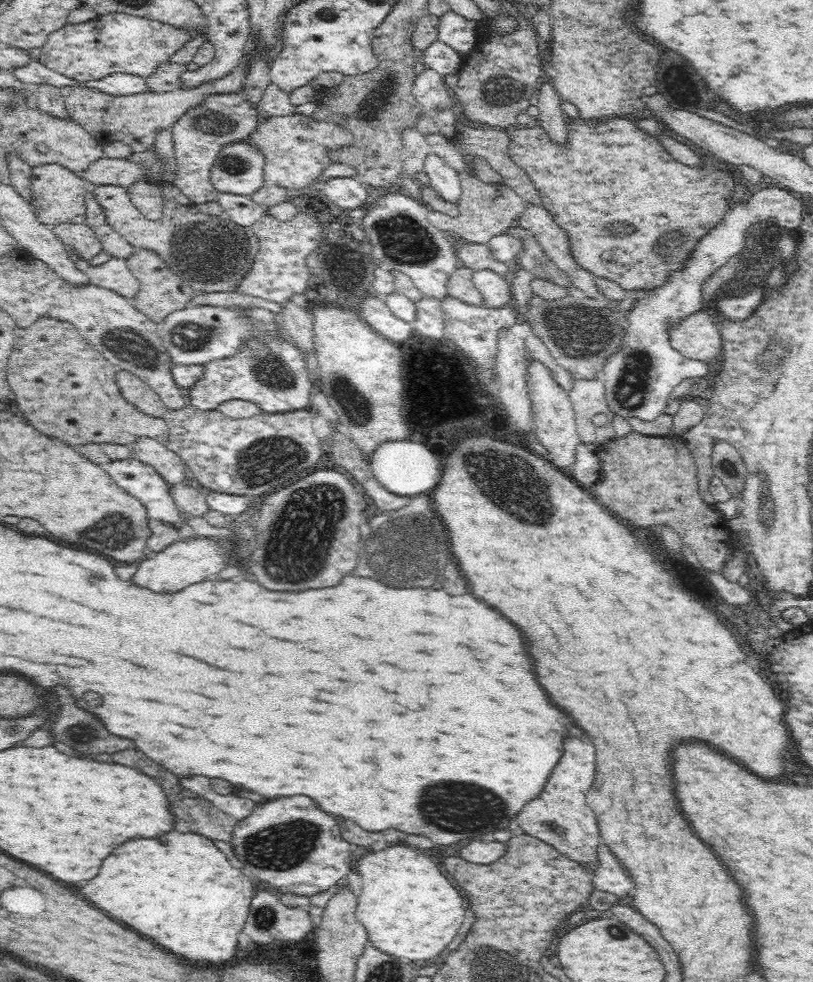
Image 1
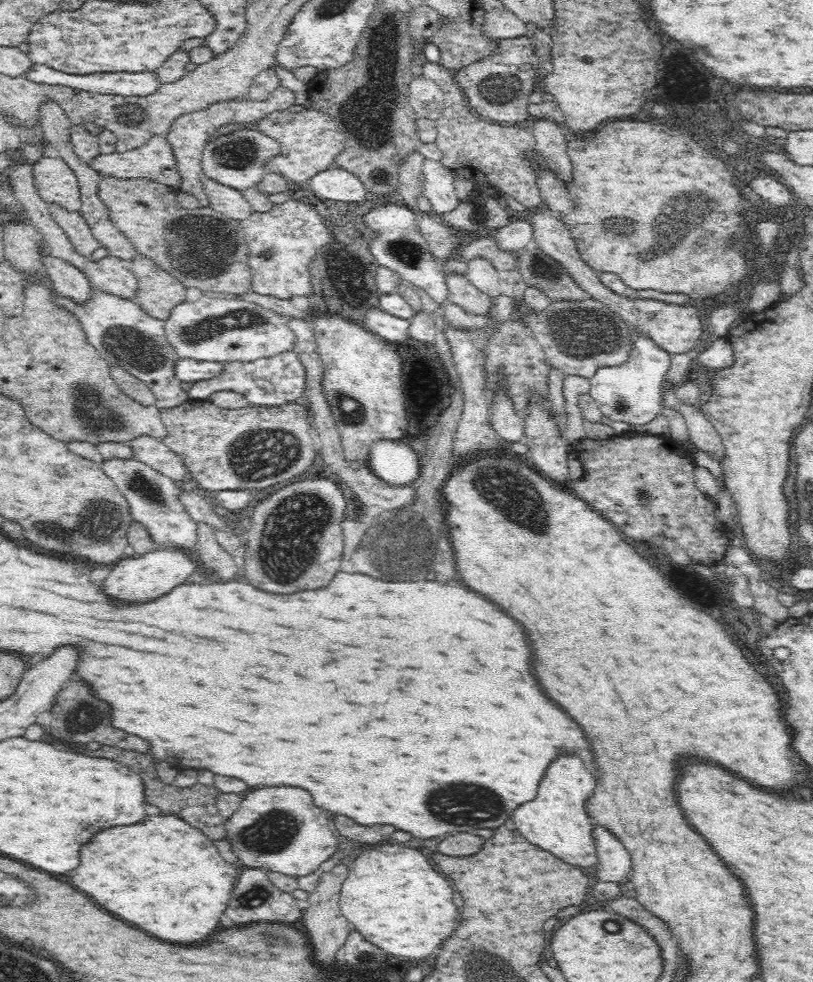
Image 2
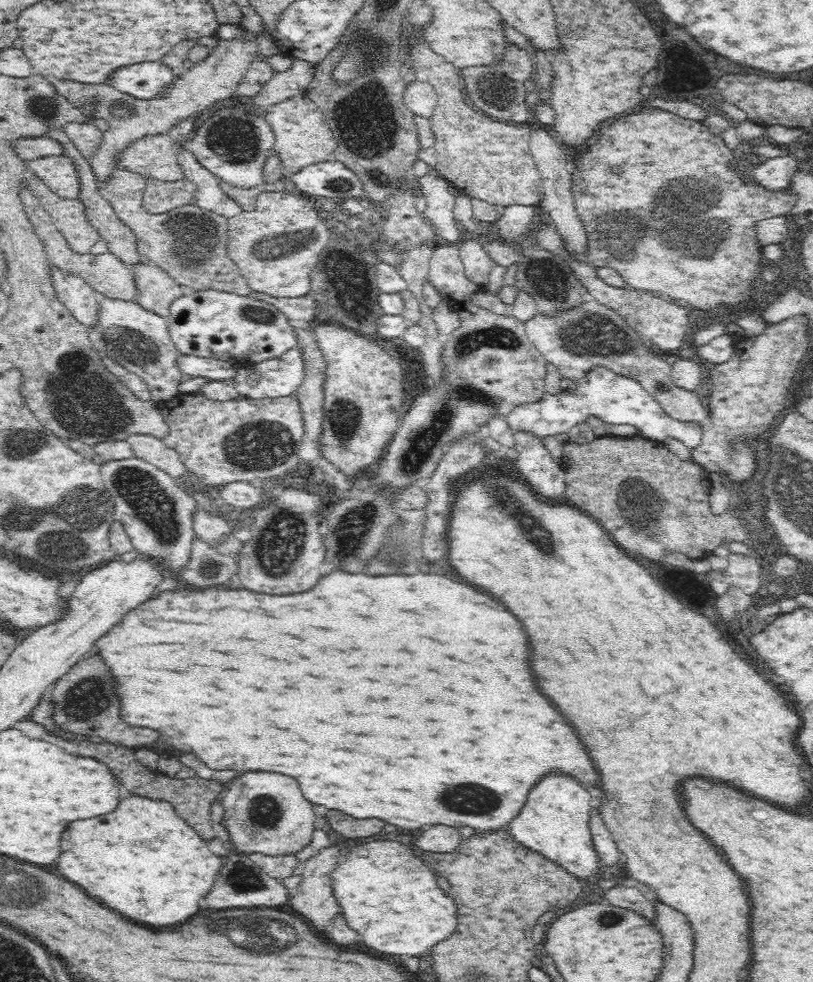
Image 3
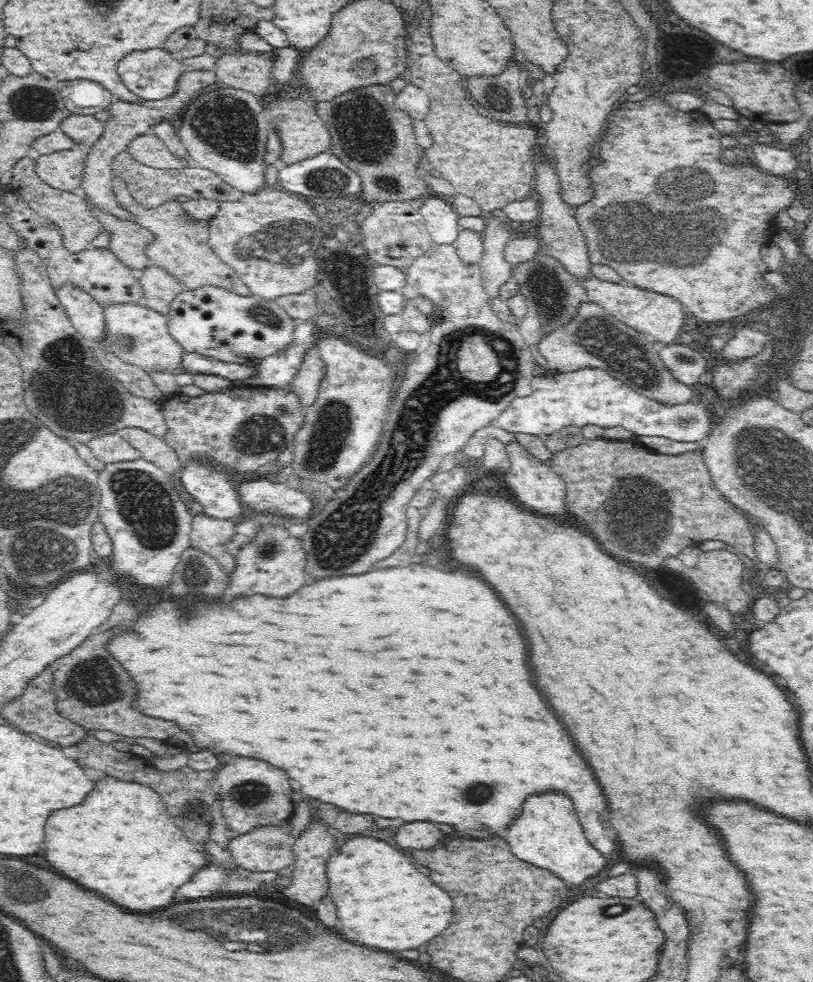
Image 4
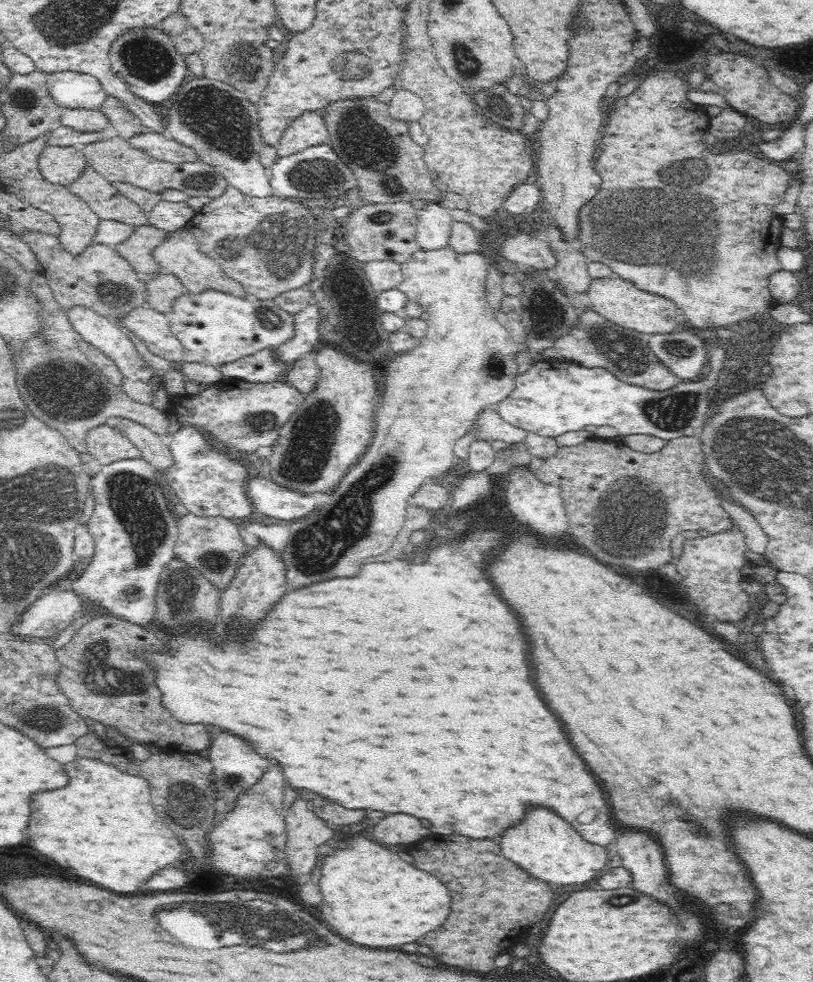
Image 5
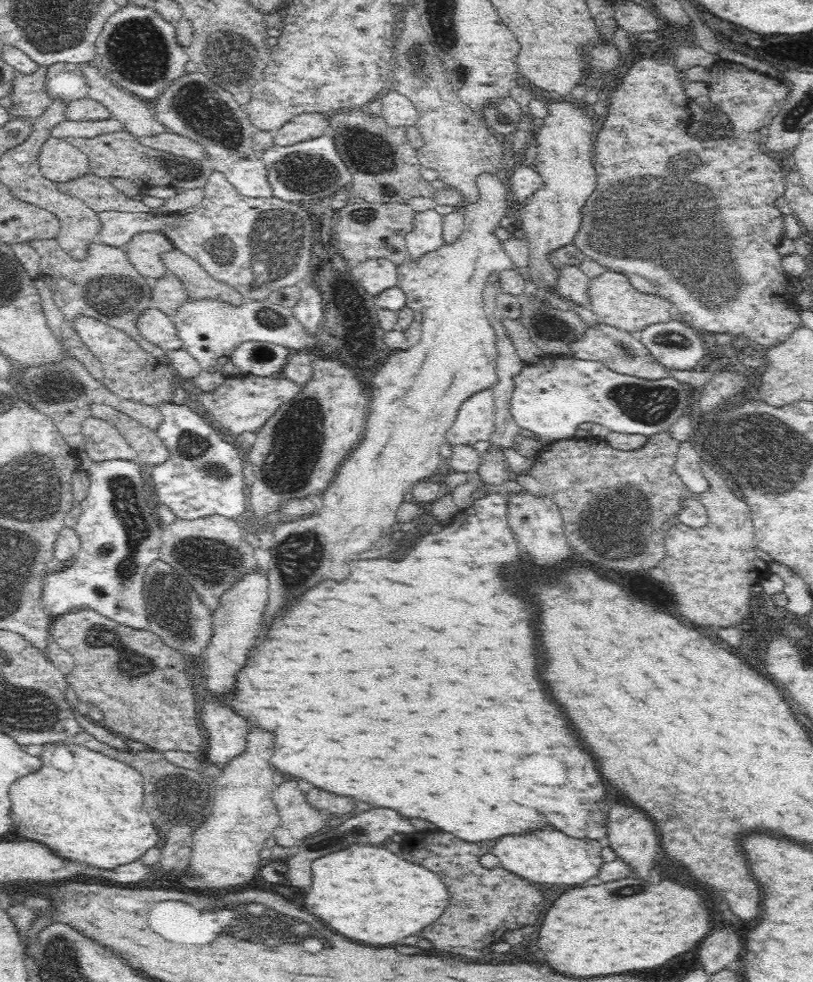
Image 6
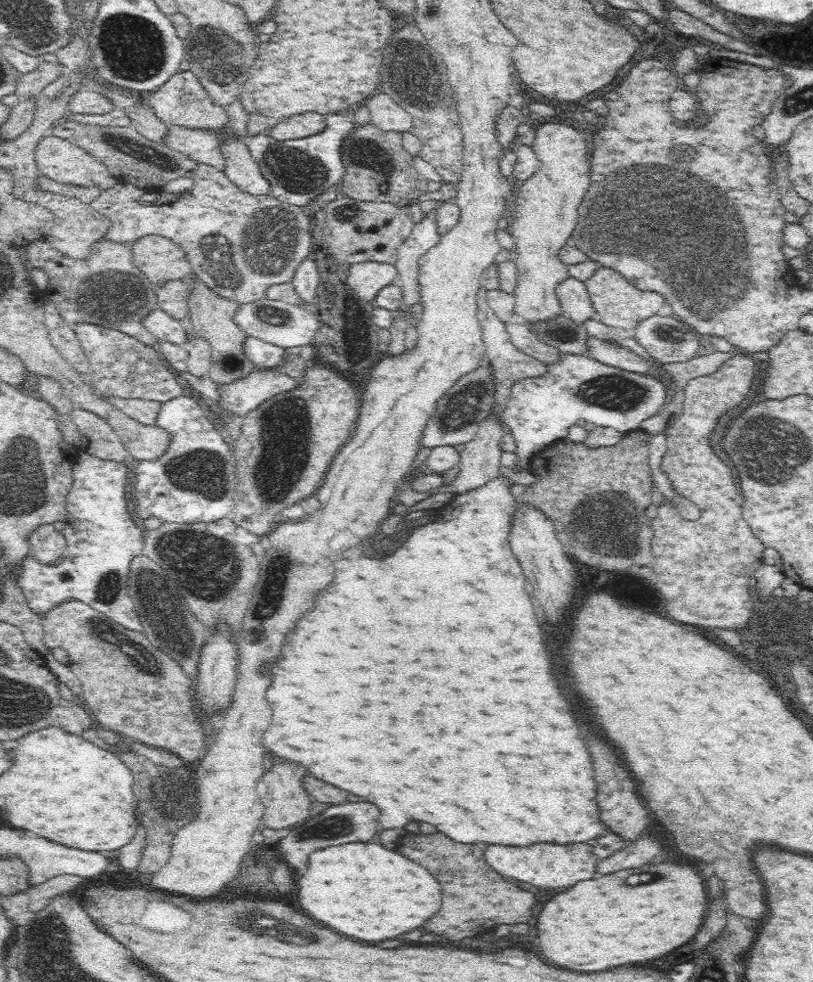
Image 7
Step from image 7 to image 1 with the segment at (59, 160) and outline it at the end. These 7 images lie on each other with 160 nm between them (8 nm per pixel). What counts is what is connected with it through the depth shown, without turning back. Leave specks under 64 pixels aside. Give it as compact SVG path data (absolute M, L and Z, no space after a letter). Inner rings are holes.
M44 163L33 167L32 184L32 206L36 209L38 220L47 226L56 223L76 222L85 223L85 194L88 187L78 172L74 172L58 163Z

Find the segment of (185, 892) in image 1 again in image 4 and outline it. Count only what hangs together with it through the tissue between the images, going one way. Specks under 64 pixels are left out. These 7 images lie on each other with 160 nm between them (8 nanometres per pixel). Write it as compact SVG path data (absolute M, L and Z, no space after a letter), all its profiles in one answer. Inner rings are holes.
M112 775L98 776L92 790L76 806L52 810L44 826L44 858L78 880L86 888L98 890L110 900L134 910L152 910L172 902L172 892L192 873L206 867L206 852L191 842L178 825L171 821L160 795L146 783L120 780Z

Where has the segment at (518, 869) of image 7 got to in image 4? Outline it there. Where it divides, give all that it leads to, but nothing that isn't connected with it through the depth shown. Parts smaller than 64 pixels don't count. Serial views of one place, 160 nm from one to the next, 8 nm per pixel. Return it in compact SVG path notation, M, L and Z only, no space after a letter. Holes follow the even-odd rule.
M540 794L528 798L528 802L524 802L524 812L520 814L520 818L512 822L512 826L502 836L506 836L514 858L550 870L568 884L582 884L587 878L592 878L600 870L604 870L608 858L585 837L568 798L558 794Z

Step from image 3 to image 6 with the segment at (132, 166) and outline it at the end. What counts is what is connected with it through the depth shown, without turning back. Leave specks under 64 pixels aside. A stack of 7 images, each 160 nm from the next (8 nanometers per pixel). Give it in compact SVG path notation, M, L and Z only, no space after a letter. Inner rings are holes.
M165 131L155 137L142 136L139 138L144 146L151 146L156 151L166 151L178 157L192 160L209 159L208 153L200 143L194 143L186 136L175 132Z

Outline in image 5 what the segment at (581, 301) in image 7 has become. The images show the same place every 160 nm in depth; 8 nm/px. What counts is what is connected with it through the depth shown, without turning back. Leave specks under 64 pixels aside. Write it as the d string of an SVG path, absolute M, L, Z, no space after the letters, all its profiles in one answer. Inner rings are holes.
M547 228L546 234L554 251L556 264L552 268L552 278L558 281L562 288L574 294L587 292L593 278L586 268L588 260L580 250L573 249L571 244L561 239L561 234L554 228Z

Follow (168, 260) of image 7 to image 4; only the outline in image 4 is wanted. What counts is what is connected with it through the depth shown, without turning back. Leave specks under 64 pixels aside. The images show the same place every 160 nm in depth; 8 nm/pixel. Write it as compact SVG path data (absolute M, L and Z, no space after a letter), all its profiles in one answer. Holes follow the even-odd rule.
M100 210L95 215L104 229L112 233L109 249L118 260L129 266L136 274L152 265L146 254L146 246L154 240L154 234L133 221L118 220Z

